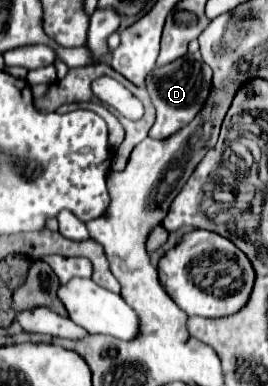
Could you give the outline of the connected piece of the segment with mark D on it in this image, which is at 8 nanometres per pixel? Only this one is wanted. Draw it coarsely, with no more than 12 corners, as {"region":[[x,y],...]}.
{"region":[[199,51],[147,77],[157,109],[149,137],[167,139],[195,119],[213,71]]}

